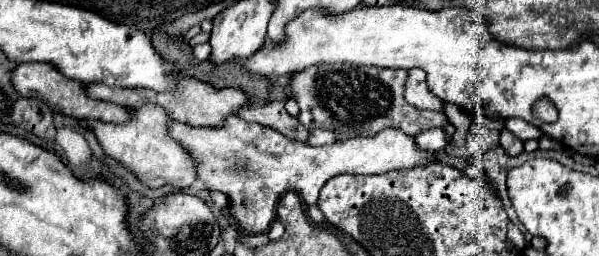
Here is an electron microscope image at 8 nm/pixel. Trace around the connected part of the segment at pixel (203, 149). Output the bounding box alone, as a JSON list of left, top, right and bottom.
[171,115,437,233]

